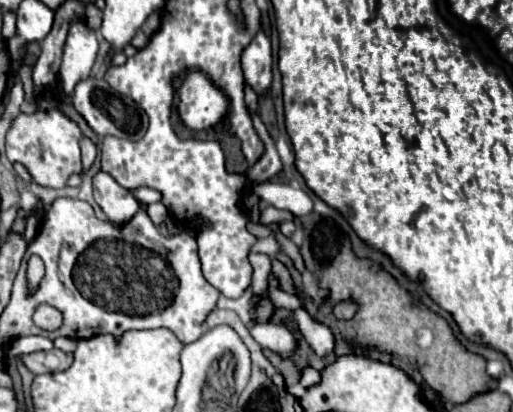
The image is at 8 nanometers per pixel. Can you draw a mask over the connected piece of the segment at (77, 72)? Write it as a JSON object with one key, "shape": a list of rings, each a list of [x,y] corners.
{"shape":[[[83,19],[71,23],[63,49],[63,63],[59,69],[59,81],[67,95],[73,93],[73,87],[79,81],[89,77],[97,49],[97,33],[91,31]]]}

